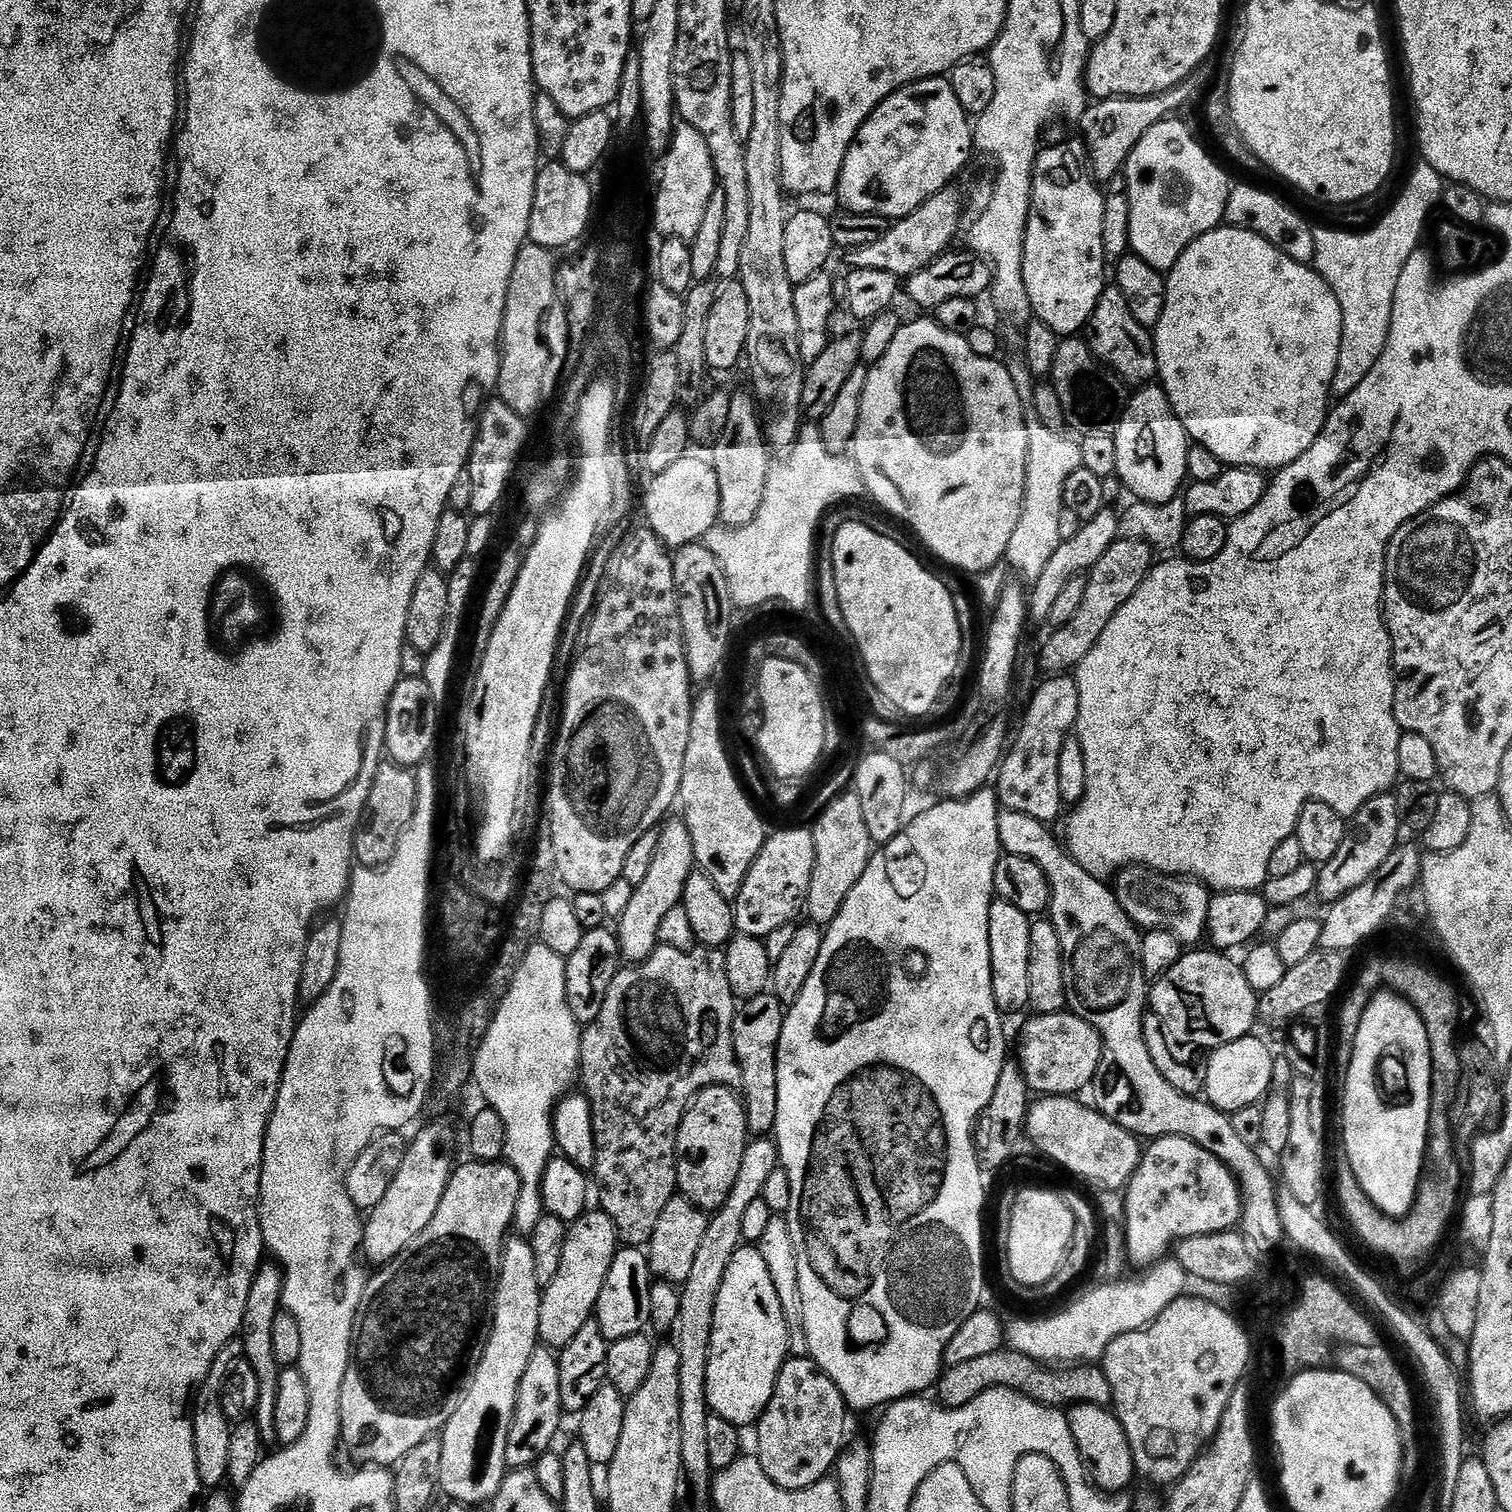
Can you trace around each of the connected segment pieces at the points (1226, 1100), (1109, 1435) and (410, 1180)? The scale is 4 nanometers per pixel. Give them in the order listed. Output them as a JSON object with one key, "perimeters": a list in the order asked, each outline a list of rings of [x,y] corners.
{"perimeters":[[[[1249,1034],[1243,1036],[1241,1040],[1223,1044],[1221,1048],[1211,1049],[1206,1060],[1206,1078],[1202,1091],[1208,1103],[1218,1111],[1229,1114],[1244,1107],[1259,1105],[1268,1096],[1272,1086],[1272,1054],[1273,1049],[1267,1048],[1256,1034]]],[[[1094,1403],[1071,1405],[1067,1409],[1067,1422],[1076,1446],[1087,1465],[1089,1477],[1093,1485],[1106,1493],[1121,1493],[1136,1476],[1133,1452],[1130,1450],[1129,1439],[1125,1428],[1115,1416],[1115,1413],[1105,1406]]],[[[444,1122],[432,1123],[436,1124],[426,1125],[413,1140],[410,1140],[404,1149],[402,1166],[398,1166],[398,1174],[394,1174],[394,1182],[390,1182],[382,1202],[378,1202],[378,1206],[367,1213],[362,1252],[366,1260],[368,1255],[369,1262],[376,1264],[375,1266],[383,1266],[391,1262],[399,1252],[406,1250],[406,1246],[410,1246],[410,1242],[414,1242],[414,1238],[418,1238],[418,1234],[422,1234],[422,1230],[426,1230],[426,1226],[430,1226],[442,1202],[444,1191],[448,1189],[448,1177],[454,1168],[454,1164],[448,1161],[448,1147],[452,1144],[452,1132],[446,1125],[440,1124]]]]}

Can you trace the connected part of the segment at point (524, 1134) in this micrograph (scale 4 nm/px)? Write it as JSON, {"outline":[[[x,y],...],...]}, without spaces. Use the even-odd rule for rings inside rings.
{"outline":[[[539,942],[533,943],[524,958],[524,961],[519,967],[515,974],[513,982],[507,993],[503,995],[493,1013],[493,1019],[490,1025],[494,1030],[487,1030],[486,1034],[488,1040],[485,1040],[486,1044],[478,1044],[475,1055],[473,1058],[473,1073],[472,1080],[473,1083],[476,1082],[479,1092],[482,1094],[487,1107],[493,1109],[500,1116],[503,1124],[507,1128],[504,1140],[504,1151],[506,1153],[507,1163],[512,1165],[512,1169],[518,1174],[520,1184],[528,1184],[528,1192],[541,1192],[541,1189],[537,1188],[536,1180],[543,1182],[543,1174],[540,1173],[540,1168],[547,1170],[547,1164],[549,1160],[554,1156],[554,1149],[557,1147],[556,1133],[554,1131],[554,1119],[552,1120],[552,1111],[556,1108],[556,1099],[567,1090],[568,1087],[577,1079],[580,1067],[580,1043],[581,1043],[581,1027],[579,1020],[572,1012],[572,1008],[569,1006],[568,1002],[568,983],[565,978],[565,966],[567,961],[556,954],[549,947]],[[530,972],[536,974],[534,982],[530,982]]]}

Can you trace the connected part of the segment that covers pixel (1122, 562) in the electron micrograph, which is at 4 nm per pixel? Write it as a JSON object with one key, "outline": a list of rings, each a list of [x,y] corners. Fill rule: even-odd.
{"outline":[[[1117,538],[1101,556],[1091,573],[1092,581],[1083,585],[1084,597],[1067,624],[1057,627],[1056,633],[1040,648],[1040,664],[1050,670],[1072,670],[1086,658],[1096,639],[1111,620],[1112,615],[1125,604],[1153,567],[1154,548],[1142,540]]]}

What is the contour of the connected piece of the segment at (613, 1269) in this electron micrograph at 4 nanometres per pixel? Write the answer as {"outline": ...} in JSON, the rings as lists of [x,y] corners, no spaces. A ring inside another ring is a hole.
{"outline":[[[621,1247],[606,1274],[606,1282],[602,1286],[602,1294],[598,1294],[594,1313],[594,1324],[600,1327],[599,1335],[605,1341],[613,1342],[638,1335],[649,1327],[650,1292],[653,1283],[654,1277],[648,1267],[647,1255],[641,1249],[639,1252],[636,1248]]]}

